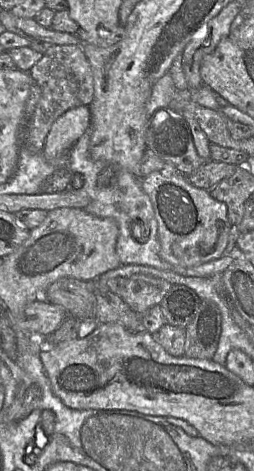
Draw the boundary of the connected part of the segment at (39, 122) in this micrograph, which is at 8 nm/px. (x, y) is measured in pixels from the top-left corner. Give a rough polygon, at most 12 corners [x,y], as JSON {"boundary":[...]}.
{"boundary":[[79,45],[51,46],[28,71],[41,97],[23,145],[44,149],[56,119],[89,106],[90,63]]}

